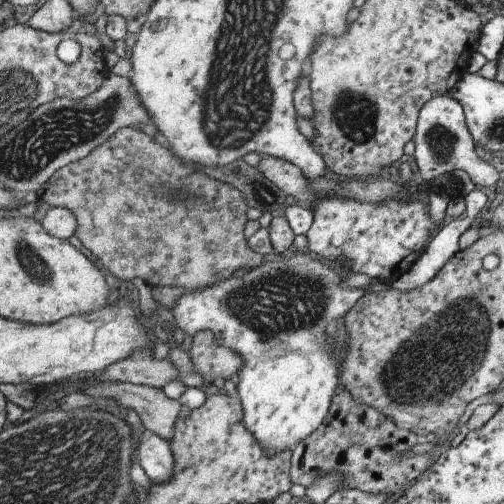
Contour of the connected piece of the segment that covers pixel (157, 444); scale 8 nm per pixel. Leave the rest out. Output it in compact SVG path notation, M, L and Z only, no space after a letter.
M145 431L138 444L138 464L154 483L168 481L173 470L173 457L168 442L157 433Z

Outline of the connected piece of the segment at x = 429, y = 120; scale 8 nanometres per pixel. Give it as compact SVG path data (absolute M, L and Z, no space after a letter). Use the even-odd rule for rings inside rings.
M450 95L429 99L417 113L413 160L419 170L419 176L425 183L451 172L463 172L470 178L471 186L493 186L498 182L498 172L491 164L477 157L474 142L470 137L462 106Z

